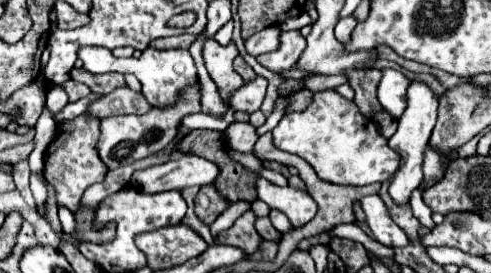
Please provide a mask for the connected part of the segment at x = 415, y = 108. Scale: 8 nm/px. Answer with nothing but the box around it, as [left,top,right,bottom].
[388,80,437,204]

